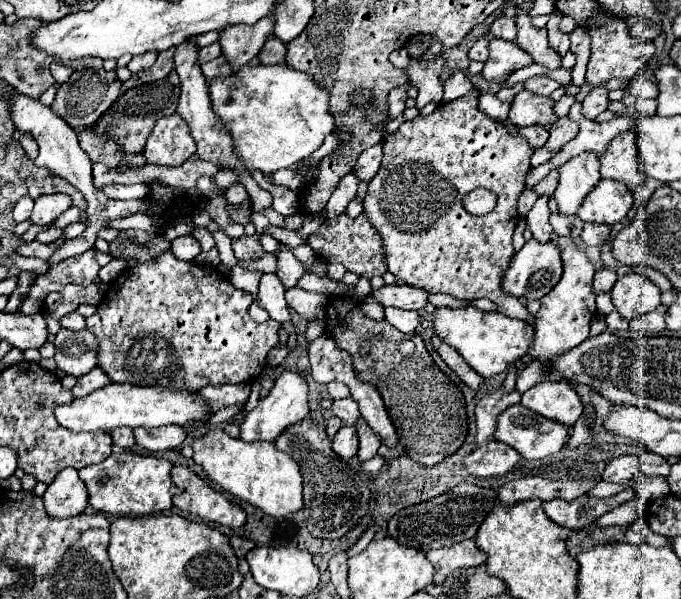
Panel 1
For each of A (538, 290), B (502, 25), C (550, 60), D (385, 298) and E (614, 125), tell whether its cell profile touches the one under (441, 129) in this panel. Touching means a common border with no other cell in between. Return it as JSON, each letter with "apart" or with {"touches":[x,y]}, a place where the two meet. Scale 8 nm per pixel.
{"A":{"touches":[503,279]},"B":"apart","C":"apart","D":{"touches":[418,287]},"E":{"touches":[526,176]}}

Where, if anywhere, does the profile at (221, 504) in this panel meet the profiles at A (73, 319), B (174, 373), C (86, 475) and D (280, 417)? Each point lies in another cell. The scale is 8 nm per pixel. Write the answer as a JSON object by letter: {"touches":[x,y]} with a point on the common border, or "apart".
{"A":"apart","B":"apart","C":{"touches":[174,485]},"D":"apart"}

